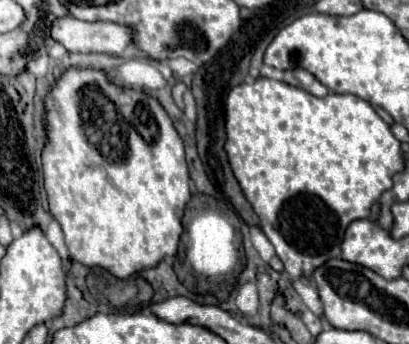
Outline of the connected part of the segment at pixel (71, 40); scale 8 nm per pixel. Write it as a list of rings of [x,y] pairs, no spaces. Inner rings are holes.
[[[66,16],[52,26],[52,38],[70,52],[104,52],[120,56],[132,46],[134,30],[114,22],[84,22]]]

